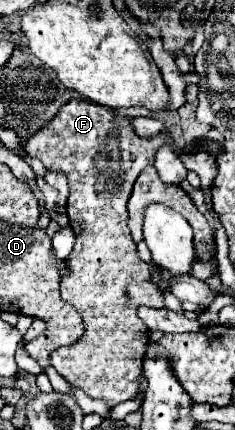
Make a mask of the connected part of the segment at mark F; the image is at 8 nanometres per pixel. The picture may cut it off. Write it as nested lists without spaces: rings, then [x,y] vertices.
[[[73,98],[25,146],[29,156],[39,158],[51,170],[65,172],[69,180],[67,216],[75,232],[75,246],[65,260],[67,270],[61,278],[61,296],[81,312],[85,336],[75,346],[57,348],[51,354],[51,364],[75,388],[109,406],[139,396],[149,330],[137,316],[137,308],[165,308],[161,290],[151,282],[149,264],[141,262],[129,234],[127,200],[133,184],[139,172],[155,162],[155,152],[164,144],[172,147],[187,170],[203,180],[205,192],[209,192],[217,175],[216,160],[211,154],[183,152],[168,132],[151,139],[139,138],[129,120],[117,116],[111,108]]]

